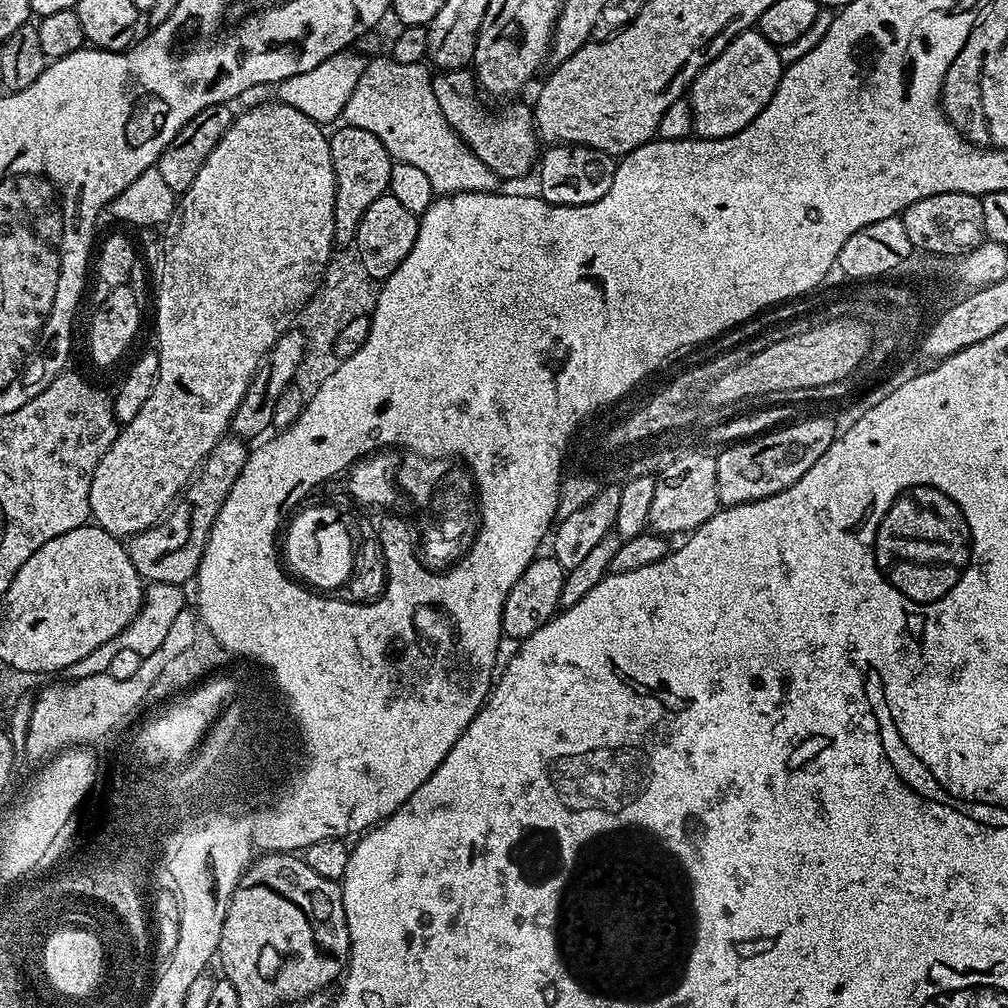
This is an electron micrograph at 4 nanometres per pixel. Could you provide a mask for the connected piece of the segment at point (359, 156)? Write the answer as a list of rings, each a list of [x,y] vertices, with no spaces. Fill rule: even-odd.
[[[347,126],[337,127],[336,130],[336,133],[331,133],[328,141],[336,179],[334,234],[337,245],[348,246],[356,239],[358,222],[362,222],[362,214],[366,214],[366,210],[370,210],[370,205],[379,196],[383,196],[389,191],[388,183],[392,180],[394,161],[388,155],[386,146],[382,146],[382,142],[378,142],[378,138],[374,138],[374,134],[370,134],[370,130],[358,130]]]

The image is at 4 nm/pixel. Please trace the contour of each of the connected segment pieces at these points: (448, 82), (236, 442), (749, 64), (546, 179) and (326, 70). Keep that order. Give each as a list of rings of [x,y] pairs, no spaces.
[[[467,67],[437,71],[433,75],[432,85],[434,98],[438,98],[438,107],[448,125],[495,176],[502,180],[518,178],[531,166],[533,169],[540,144],[535,129],[534,112],[529,105],[527,107],[524,104],[512,104],[498,112],[484,108],[483,102],[480,101],[478,85]]]
[[[225,434],[214,446],[214,450],[210,450],[195,479],[168,509],[166,518],[127,541],[130,562],[134,562],[134,570],[138,570],[141,580],[184,586],[187,585],[187,580],[189,583],[195,577],[210,530],[214,526],[214,518],[218,518],[218,510],[222,510],[222,502],[226,502],[226,494],[230,494],[230,486],[234,486],[238,474],[242,474],[242,466],[246,466],[250,448],[244,444],[247,443],[241,437]]]
[[[748,29],[738,37],[732,39],[722,50],[722,54],[714,61],[708,63],[702,71],[697,74],[689,91],[689,103],[692,105],[693,131],[697,137],[705,140],[721,140],[740,133],[758,116],[758,114],[769,104],[781,81],[782,64],[777,45],[772,44],[757,29]]]
[[[553,144],[543,149],[538,160],[540,188],[538,195],[551,204],[578,206],[598,202],[614,182],[617,161],[602,150],[581,144]]]
[[[356,50],[330,54],[330,58],[326,58],[326,62],[318,62],[314,70],[306,70],[306,74],[294,74],[294,78],[286,78],[275,85],[275,99],[286,106],[294,106],[294,110],[302,110],[302,114],[306,114],[306,118],[315,124],[335,125],[343,117],[346,102],[350,102],[350,94],[354,94],[354,86],[358,86],[358,78],[362,78],[365,63],[365,57],[360,57]]]

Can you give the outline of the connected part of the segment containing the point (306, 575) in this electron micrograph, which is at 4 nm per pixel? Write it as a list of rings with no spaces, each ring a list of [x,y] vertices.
[[[305,502],[302,518],[290,518],[288,522],[288,564],[294,570],[291,578],[306,594],[318,596],[341,589],[358,574],[355,566],[367,554],[362,534],[344,521],[342,513],[332,508],[319,508],[314,502]]]

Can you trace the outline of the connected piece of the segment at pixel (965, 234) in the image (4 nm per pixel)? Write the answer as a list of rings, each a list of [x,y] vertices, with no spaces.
[[[951,192],[922,198],[904,209],[902,219],[913,249],[933,257],[953,257],[974,250],[986,240],[982,226],[982,202],[979,196]]]

